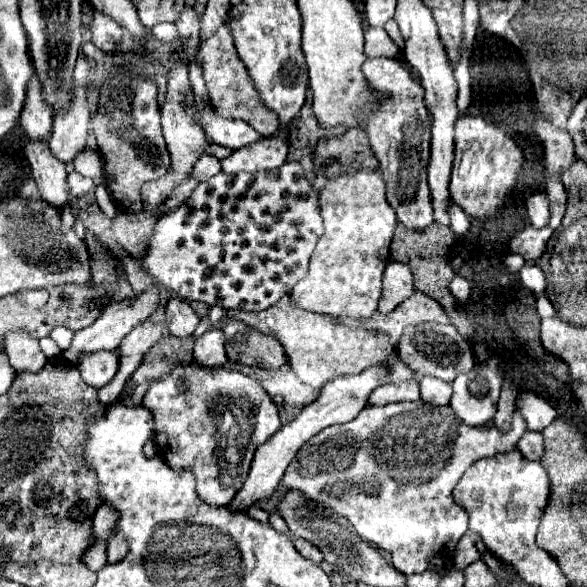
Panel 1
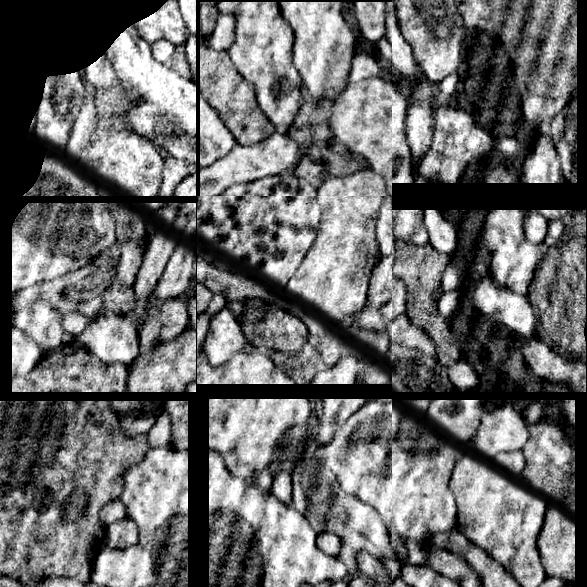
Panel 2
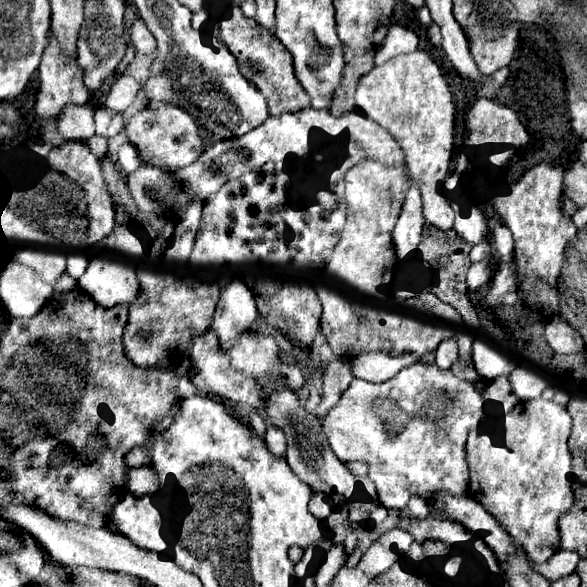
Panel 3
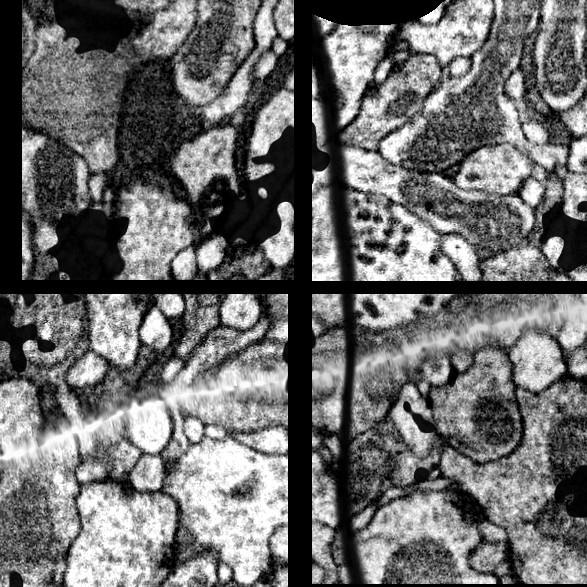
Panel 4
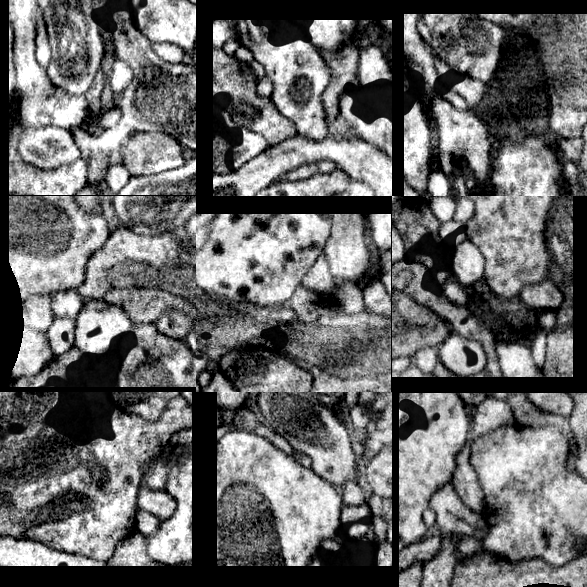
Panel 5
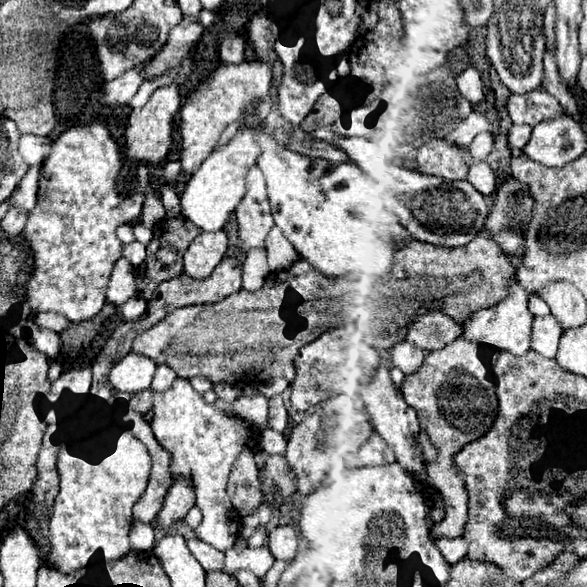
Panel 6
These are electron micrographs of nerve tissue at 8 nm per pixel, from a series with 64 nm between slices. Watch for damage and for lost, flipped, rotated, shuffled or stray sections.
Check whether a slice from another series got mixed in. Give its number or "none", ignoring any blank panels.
none

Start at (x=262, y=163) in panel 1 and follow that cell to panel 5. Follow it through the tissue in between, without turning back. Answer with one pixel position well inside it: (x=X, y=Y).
(x=151, y=204)

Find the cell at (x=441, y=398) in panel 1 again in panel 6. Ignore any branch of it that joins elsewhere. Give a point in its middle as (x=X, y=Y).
(x=163, y=377)

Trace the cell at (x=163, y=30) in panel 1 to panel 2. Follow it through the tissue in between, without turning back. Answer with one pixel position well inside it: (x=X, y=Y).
(x=162, y=50)

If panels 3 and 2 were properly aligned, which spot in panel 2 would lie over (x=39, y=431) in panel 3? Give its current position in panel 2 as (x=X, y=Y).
(x=21, y=484)

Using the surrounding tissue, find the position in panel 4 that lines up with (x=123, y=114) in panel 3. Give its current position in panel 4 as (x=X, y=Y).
(x=538, y=151)

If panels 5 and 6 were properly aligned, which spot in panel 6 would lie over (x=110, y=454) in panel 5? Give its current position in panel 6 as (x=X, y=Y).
(x=492, y=479)

